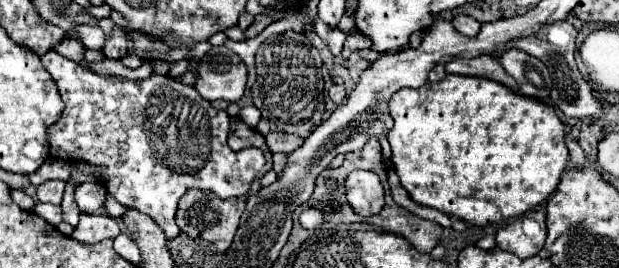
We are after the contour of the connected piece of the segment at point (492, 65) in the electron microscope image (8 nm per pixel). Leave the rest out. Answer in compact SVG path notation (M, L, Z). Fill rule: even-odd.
M489 54L477 56L477 58L455 58L453 62L445 64L445 70L449 74L463 74L463 76L483 76L495 82L501 82L505 86L509 86L511 90L517 92L517 84L515 80L503 70L503 66Z

